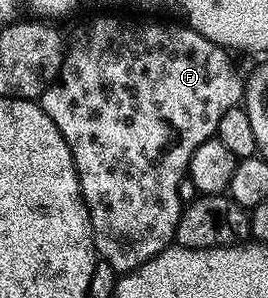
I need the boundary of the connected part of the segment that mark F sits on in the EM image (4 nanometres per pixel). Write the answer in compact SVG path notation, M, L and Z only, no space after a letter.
M98 17L78 37L75 45L67 48L58 78L42 92L40 104L43 111L56 123L64 135L78 172L78 182L82 188L82 197L90 212L90 222L94 232L94 247L97 256L107 261L114 272L121 275L140 267L160 251L164 251L175 240L174 232L178 226L178 216L182 214L184 201L178 198L178 184L187 176L190 159L196 147L211 140L217 134L218 124L224 111L235 108L244 97L244 77L239 66L230 62L231 54L214 41L200 35L185 23L165 25L162 21L129 21L126 17Z

